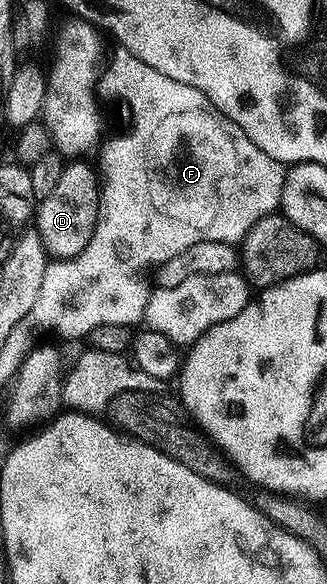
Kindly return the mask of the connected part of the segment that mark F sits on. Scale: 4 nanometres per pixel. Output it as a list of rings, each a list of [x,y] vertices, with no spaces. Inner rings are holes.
[[[115,47],[113,49],[114,57],[110,60],[110,65],[103,67],[100,72],[100,79],[97,81],[96,88],[99,93],[102,92],[106,96],[115,96],[120,103],[126,107],[126,112],[130,115],[130,129],[127,132],[122,132],[119,136],[110,136],[101,141],[100,149],[102,148],[102,168],[100,167],[100,195],[98,198],[98,221],[94,227],[94,233],[90,239],[90,244],[82,251],[78,257],[69,261],[68,266],[62,266],[62,269],[51,267],[44,274],[44,282],[40,286],[40,294],[36,298],[36,306],[32,313],[32,320],[35,320],[38,324],[47,324],[50,328],[55,328],[60,335],[66,340],[78,340],[81,338],[89,337],[90,333],[95,332],[100,326],[120,326],[121,324],[128,324],[131,326],[137,325],[145,317],[146,307],[148,306],[148,298],[152,291],[152,284],[146,281],[146,272],[153,273],[155,270],[162,267],[162,264],[168,262],[170,258],[176,258],[176,254],[180,254],[180,250],[188,250],[188,246],[196,246],[196,242],[224,242],[225,244],[237,245],[246,236],[248,230],[252,230],[252,226],[256,226],[256,222],[260,222],[260,218],[277,213],[282,203],[282,187],[286,181],[287,169],[278,161],[268,158],[268,154],[264,154],[264,150],[260,150],[260,146],[256,146],[256,142],[252,142],[248,138],[248,134],[244,134],[244,130],[240,130],[240,126],[228,119],[220,110],[216,110],[216,106],[212,106],[212,102],[208,102],[208,98],[204,94],[200,94],[200,90],[196,90],[192,86],[184,86],[184,82],[176,82],[176,78],[168,78],[168,74],[160,74],[160,70],[152,70],[152,66],[148,66],[144,62],[140,62],[140,58],[136,58],[126,48]]]

